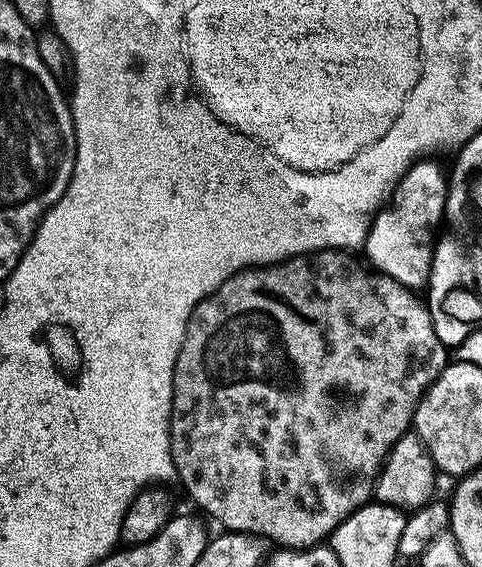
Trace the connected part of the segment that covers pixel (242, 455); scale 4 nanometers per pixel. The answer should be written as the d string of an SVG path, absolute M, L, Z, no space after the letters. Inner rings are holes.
M328 249L328 250L326 250L326 251L316 251L316 252L314 252L314 253L312 253L312 254L309 254L309 255L295 255L295 256L293 256L293 258L291 258L291 259L285 259L285 260L283 260L283 262L282 262L282 263L269 263L269 264L267 264L267 266L266 266L266 267L244 267L244 268L242 268L242 269L241 269L241 270L239 270L239 272L238 272L238 273L236 273L236 275L234 275L234 276L233 276L233 277L229 277L229 278L228 278L228 279L226 279L226 281L225 281L225 282L223 282L223 284L222 284L222 285L220 285L220 286L219 286L219 288L217 288L217 289L216 289L216 290L215 290L215 292L213 292L213 293L212 293L212 295L210 295L210 296L209 296L209 297L205 297L205 298L204 298L204 299L203 299L203 300L202 300L202 301L200 301L200 303L199 303L199 304L198 304L198 305L196 305L196 307L195 307L195 308L194 308L194 309L193 309L193 313L192 313L192 314L191 314L191 316L190 316L190 317L189 317L189 321L188 321L188 322L187 322L187 328L186 328L186 329L185 329L185 337L184 337L184 338L183 338L183 340L182 340L182 341L181 341L181 349L180 349L180 350L179 350L179 352L178 352L178 353L177 353L177 361L176 361L176 362L175 362L175 372L174 372L174 373L173 373L173 397L172 397L172 398L171 398L171 456L172 456L172 457L173 457L173 465L174 465L174 466L175 466L175 474L176 474L176 476L177 476L177 479L178 479L178 482L180 482L180 481L181 481L181 482L183 482L183 487L184 487L184 489L185 489L185 490L187 490L187 495L188 495L188 497L189 497L189 498L191 498L191 499L192 499L192 501L193 501L193 502L195 502L195 503L196 503L196 505L197 505L197 506L199 506L199 507L200 507L200 509L201 509L201 510L203 510L203 511L204 511L204 513L203 513L203 512L202 512L202 514L203 514L203 515L204 515L204 516L207 516L207 515L212 515L212 517L213 517L213 518L215 518L215 519L216 519L216 521L217 521L217 522L219 522L219 523L220 523L220 525L221 525L221 526L223 526L223 527L220 527L220 528L223 528L223 529L226 529L226 530L227 530L227 531L228 531L228 532L231 532L231 533L242 533L242 534L245 534L245 535L250 535L250 536L252 536L252 537L258 537L258 538L259 538L259 539L260 539L260 540L263 540L263 541L266 541L266 539L272 539L272 541L273 541L273 542L275 542L275 545L278 545L278 546L279 546L279 547L280 547L280 548L283 548L283 549L302 549L302 548L304 548L304 547L314 547L314 546L316 546L316 545L319 545L319 544L322 544L322 543L323 543L323 542L324 542L324 540L326 540L326 539L327 539L327 538L328 538L328 536L330 536L330 534L331 534L331 532L333 532L333 531L335 531L335 530L336 530L336 529L337 529L337 525L341 525L341 524L342 524L342 523L343 523L343 522L344 522L344 521L346 521L346 519L348 519L348 518L349 518L349 516L350 516L350 515L352 515L352 513L353 513L353 512L355 512L355 511L356 511L356 509L357 509L357 508L358 508L358 507L364 507L364 505L365 505L365 504L367 504L367 503L370 503L370 502L372 502L372 499L373 499L373 496L374 496L374 494L375 494L375 481L376 481L376 479L378 479L378 477L379 477L379 474L380 474L380 473L381 473L381 472L382 472L382 471L383 471L383 465L384 465L384 463L386 463L386 461L387 461L387 458L388 458L388 457L389 457L389 453L390 453L390 452L391 452L391 450L393 450L393 449L394 449L394 448L395 448L395 442L396 442L396 441L397 441L397 440L399 440L399 439L400 439L400 437L401 437L401 436L402 436L402 435L406 435L406 434L408 434L408 432L410 432L410 431L411 431L411 430L412 430L412 427L413 427L413 424L414 424L414 421L415 421L415 410L417 410L417 409L418 409L418 408L419 408L419 402L421 402L421 400L423 400L423 396L424 396L424 395L426 395L426 394L427 394L427 391L428 391L428 389L429 389L429 388L431 388L431 387L432 387L432 385L434 385L434 383L435 383L435 378L436 378L436 377L438 377L438 375L439 375L439 374L441 374L441 373L442 373L442 371L443 371L443 368L444 368L444 367L446 367L446 366L447 366L447 364L448 364L448 362L449 362L449 351L448 351L448 348L446 348L446 347L444 347L444 346L443 346L443 343L442 343L442 342L441 342L441 340L439 340L439 338L438 338L438 337L437 337L437 333L436 333L436 332L435 332L435 330L434 330L434 329L433 329L433 321L432 321L432 320L431 320L431 310L430 310L430 309L428 309L428 307L427 307L427 305L426 305L426 302L424 302L424 300L423 300L423 299L422 299L422 298L420 298L420 296L419 296L419 299L418 299L418 297L417 297L417 296L415 296L415 295L418 295L418 294L416 294L416 292L415 292L415 291L414 291L414 290L412 290L412 288L410 288L410 287L406 287L406 286L405 286L405 285L403 285L403 284L401 284L401 283L398 283L398 281L396 281L396 280L395 280L395 279L394 279L394 278L393 278L393 277L389 277L389 276L388 276L388 275L385 275L385 274L383 274L383 272L382 272L382 271L379 271L379 270L376 270L376 269L372 269L372 268L371 268L371 267L370 267L370 266L368 266L368 264L367 264L367 263L366 263L366 262L363 262L363 263L364 263L364 264L363 264L363 263L358 263L358 261L357 261L357 260L355 260L355 259L354 259L354 257L353 257L353 256L351 256L351 255L354 255L354 254L351 254L351 253L348 253L348 252L347 252L347 251L346 251L346 250L343 250L343 249Z

